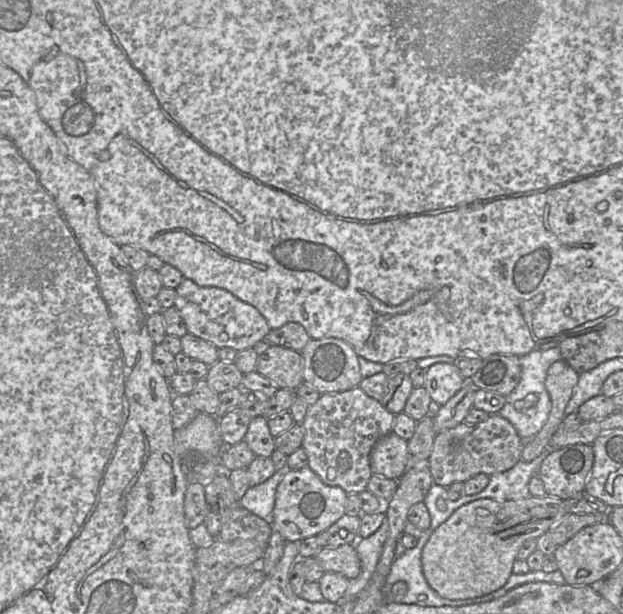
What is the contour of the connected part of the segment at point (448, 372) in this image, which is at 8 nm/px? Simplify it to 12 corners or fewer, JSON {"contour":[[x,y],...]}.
{"contour":[[435,363],[424,387],[434,405],[446,404],[468,380],[455,364]]}

